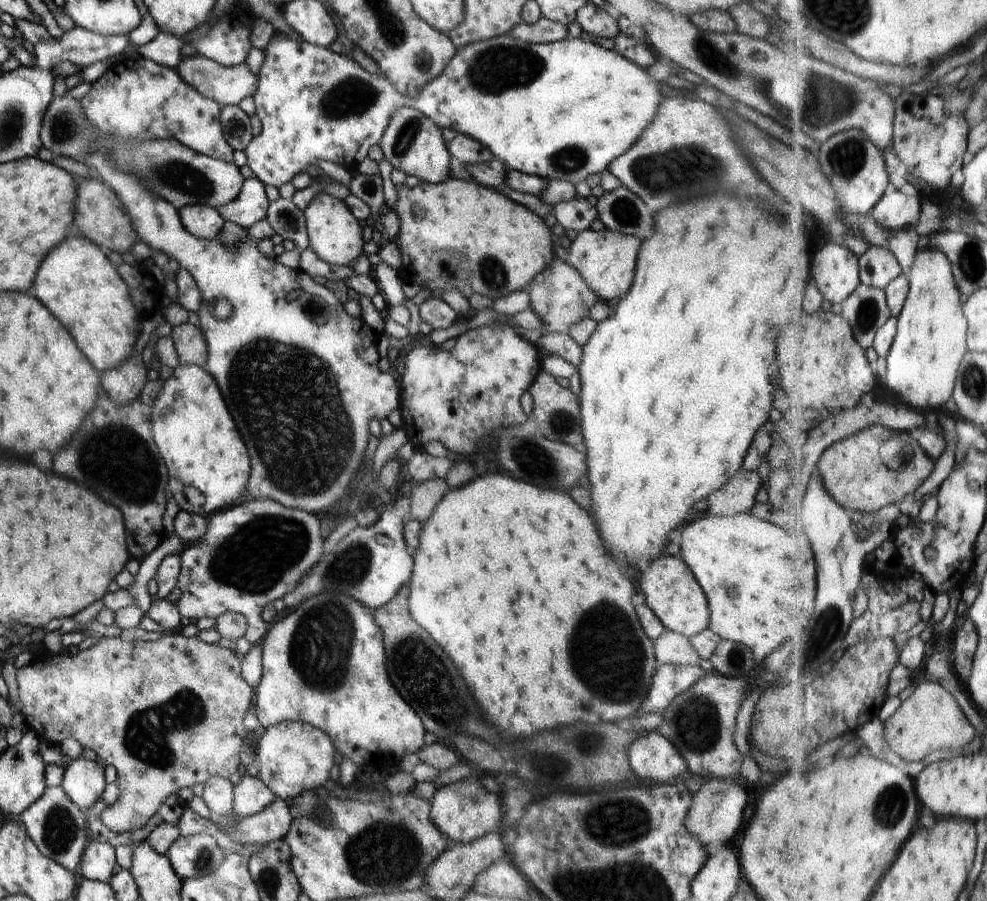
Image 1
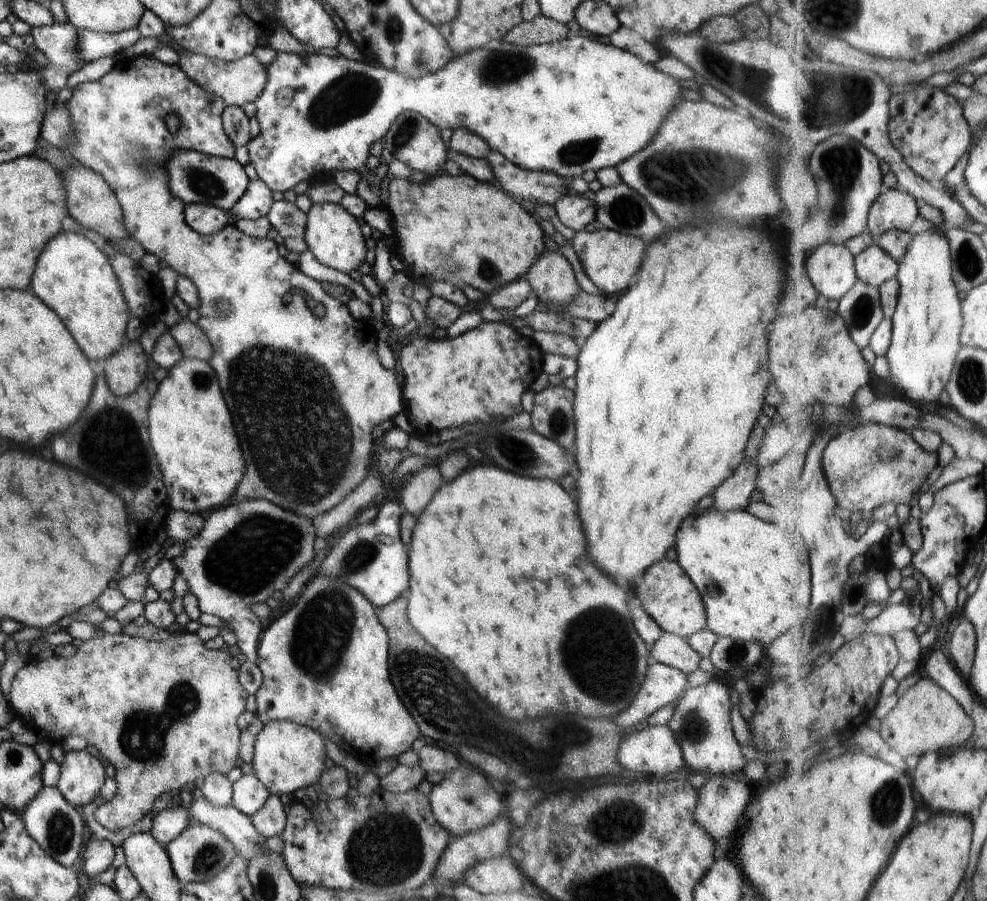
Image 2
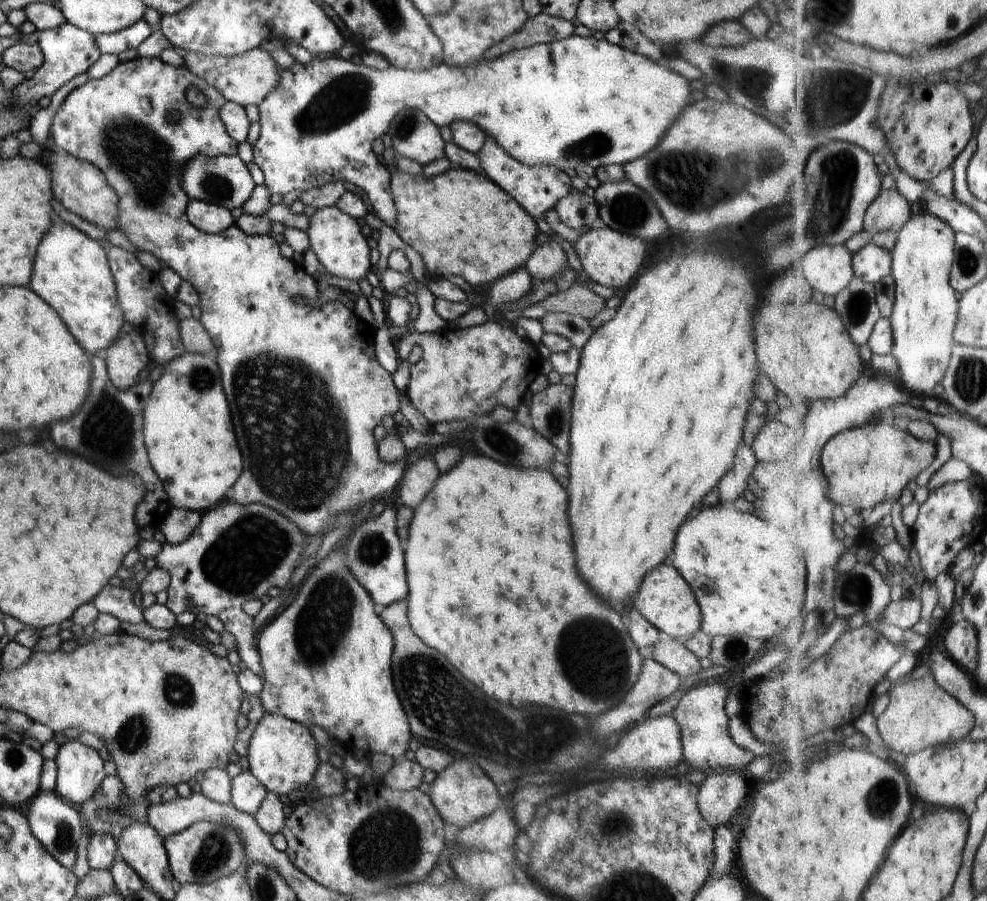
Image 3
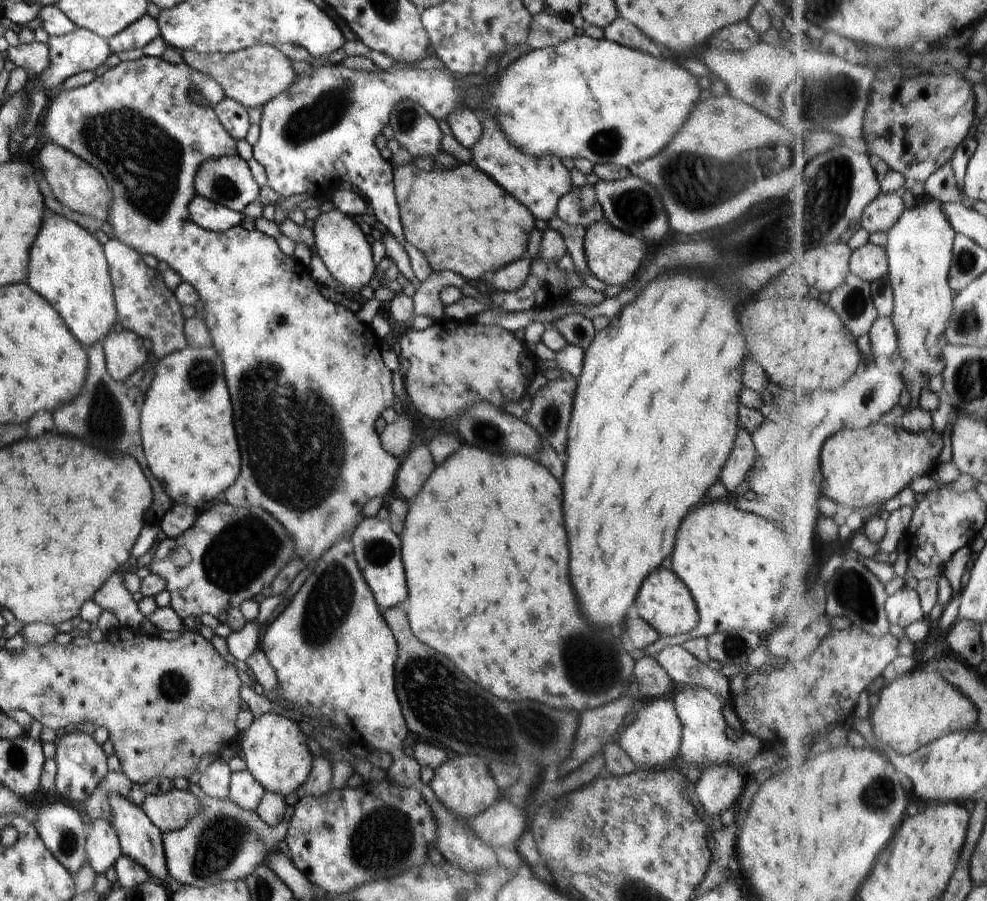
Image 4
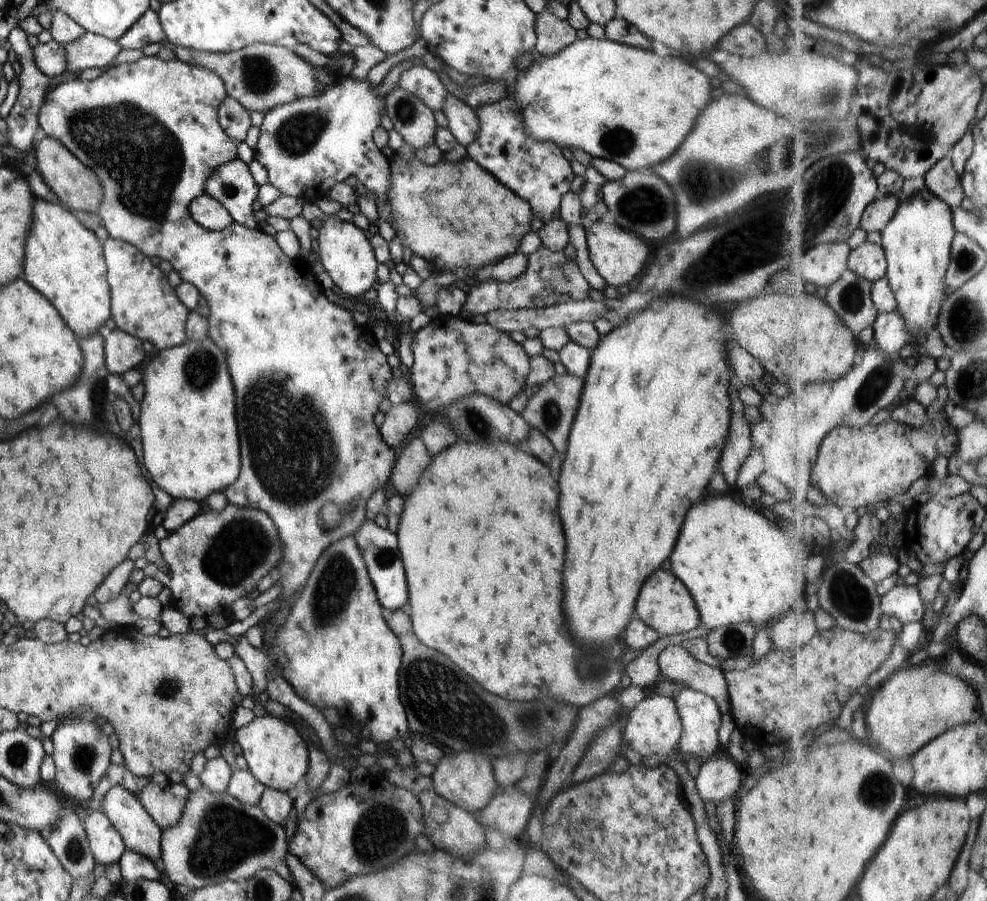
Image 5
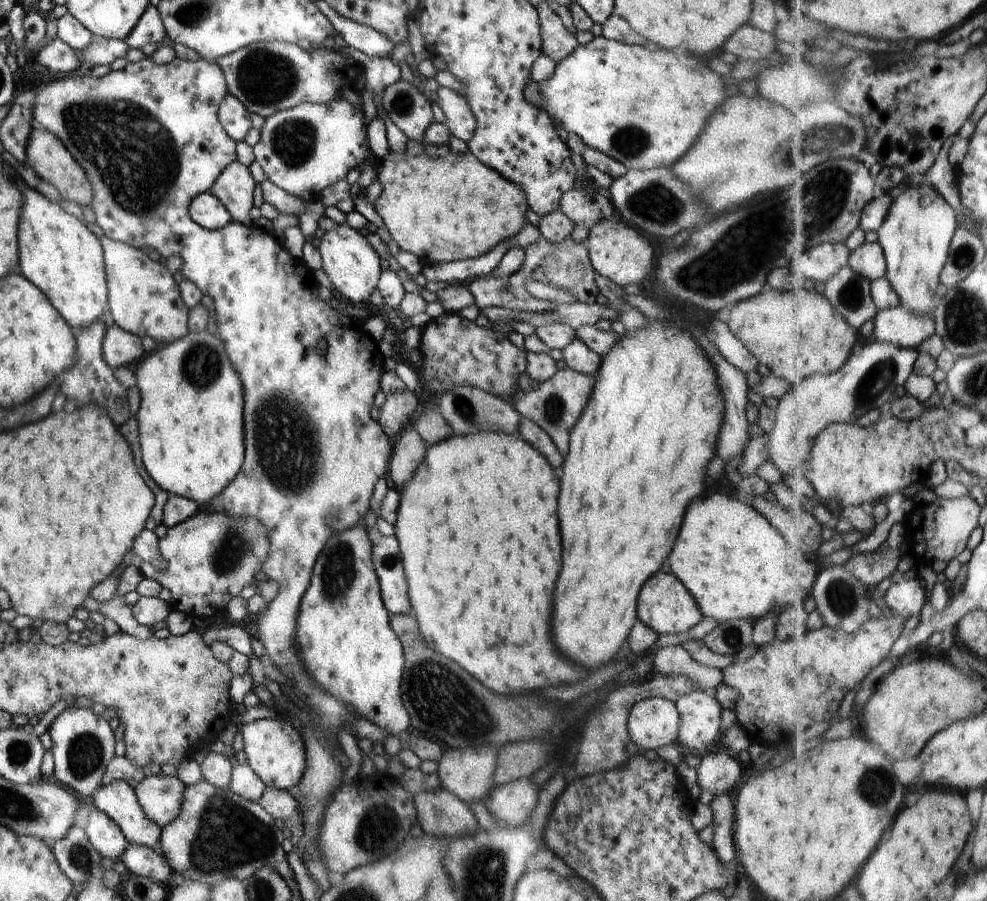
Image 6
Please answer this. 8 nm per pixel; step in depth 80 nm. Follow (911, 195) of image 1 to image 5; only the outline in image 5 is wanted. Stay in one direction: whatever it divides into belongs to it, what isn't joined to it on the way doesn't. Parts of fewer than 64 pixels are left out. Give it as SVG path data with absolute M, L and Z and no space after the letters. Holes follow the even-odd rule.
M899 193L886 195L881 200L876 199L870 204L863 216L862 228L866 232L884 232L884 229L894 220L898 209L901 207Z

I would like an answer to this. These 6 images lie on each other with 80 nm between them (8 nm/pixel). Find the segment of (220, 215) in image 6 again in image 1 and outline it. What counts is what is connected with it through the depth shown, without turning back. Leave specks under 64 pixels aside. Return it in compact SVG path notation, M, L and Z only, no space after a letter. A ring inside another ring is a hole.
M188 205L178 210L178 214L182 226L199 239L216 239L225 221L208 205Z

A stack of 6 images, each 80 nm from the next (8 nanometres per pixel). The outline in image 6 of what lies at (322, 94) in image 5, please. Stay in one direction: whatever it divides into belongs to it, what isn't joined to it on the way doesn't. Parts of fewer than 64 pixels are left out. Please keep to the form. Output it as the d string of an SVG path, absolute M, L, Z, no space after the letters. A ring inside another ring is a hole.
M338 97L337 99L331 100L329 103L300 103L292 108L281 110L280 112L275 112L272 116L265 119L263 127L261 128L261 139L253 146L253 153L255 156L255 161L260 164L264 174L266 174L267 179L273 182L285 190L289 195L298 197L303 201L312 201L317 198L317 192L324 190L326 187L332 186L340 180L346 180L348 172L350 170L357 170L360 172L363 167L367 164L367 161L371 159L372 163L378 164L378 171L380 168L380 159L378 159L370 148L369 141L367 138L367 124L364 123L364 110L360 107L352 105L349 101L344 99L344 97Z

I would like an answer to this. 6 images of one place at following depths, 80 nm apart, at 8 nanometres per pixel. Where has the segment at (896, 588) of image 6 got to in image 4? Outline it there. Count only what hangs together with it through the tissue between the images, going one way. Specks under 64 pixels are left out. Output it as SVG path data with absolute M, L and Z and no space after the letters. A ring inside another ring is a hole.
M905 589L891 596L887 602L887 613L893 624L902 627L927 618L918 590Z

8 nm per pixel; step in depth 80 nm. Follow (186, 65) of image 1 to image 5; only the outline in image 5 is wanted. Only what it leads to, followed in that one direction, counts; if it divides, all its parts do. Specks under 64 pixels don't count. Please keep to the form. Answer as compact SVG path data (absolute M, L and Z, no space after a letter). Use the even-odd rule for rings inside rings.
M166 38L161 44L172 50L176 59L215 72L223 80L227 96L237 100L249 112L256 110L265 113L276 105L289 103L300 97L312 96L323 87L314 78L315 67L297 56L293 50L280 45L254 43L239 51L214 54L179 47Z

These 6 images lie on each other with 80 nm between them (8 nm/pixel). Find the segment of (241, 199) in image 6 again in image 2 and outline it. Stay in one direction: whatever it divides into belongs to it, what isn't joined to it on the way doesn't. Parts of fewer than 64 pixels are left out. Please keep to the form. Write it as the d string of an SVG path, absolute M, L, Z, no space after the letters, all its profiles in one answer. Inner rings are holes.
M174 151L165 162L165 172L170 194L185 205L212 205L227 212L242 198L250 182L236 159L208 156L198 151Z

